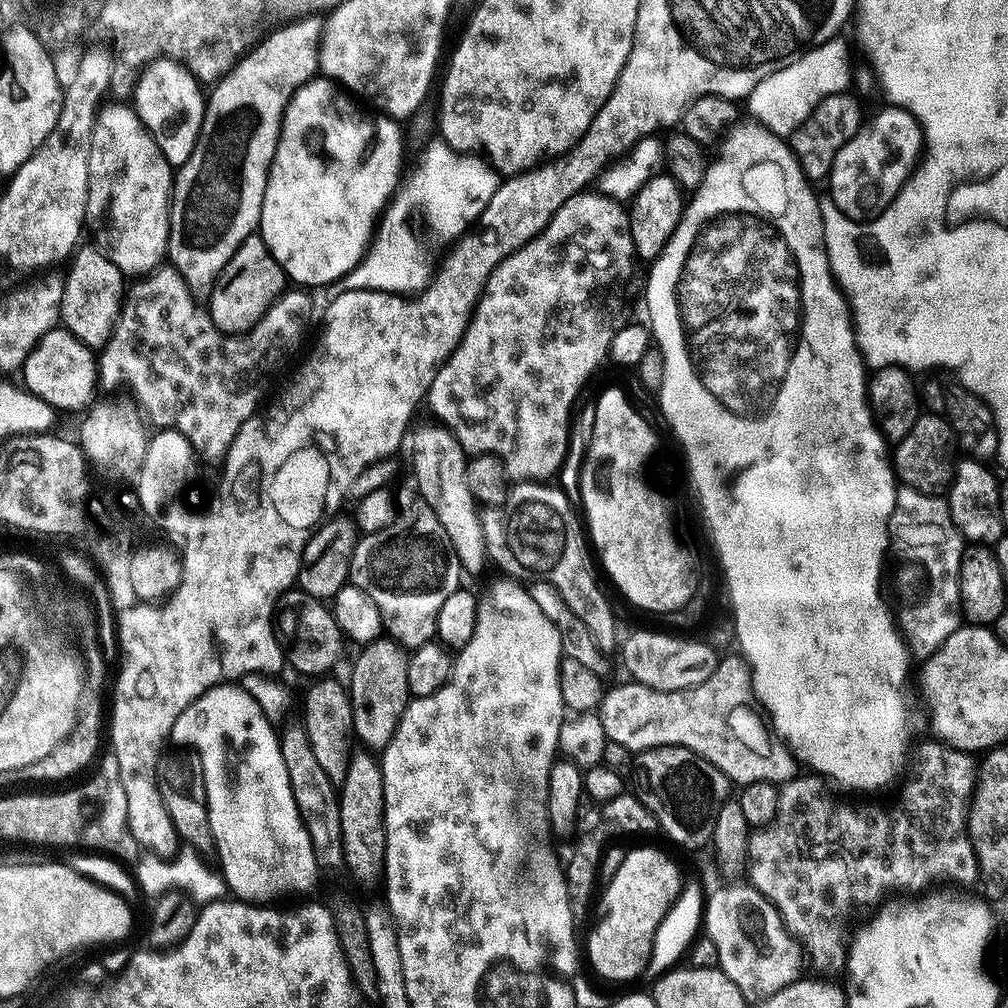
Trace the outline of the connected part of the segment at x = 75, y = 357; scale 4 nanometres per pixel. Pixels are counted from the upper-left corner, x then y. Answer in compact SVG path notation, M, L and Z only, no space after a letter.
M63 326L49 327L44 336L32 347L28 357L22 365L24 372L23 387L27 391L33 392L40 400L45 400L51 404L53 409L60 408L81 408L87 409L93 403L96 388L98 389L98 360L94 355L93 349L86 347L72 332Z

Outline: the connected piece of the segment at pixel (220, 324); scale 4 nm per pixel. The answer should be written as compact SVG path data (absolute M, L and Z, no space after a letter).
M259 234L245 238L242 246L234 250L230 262L220 271L220 277L211 285L212 304L210 315L214 326L225 334L243 334L254 327L270 310L270 306L286 288L284 271L270 254L264 239Z

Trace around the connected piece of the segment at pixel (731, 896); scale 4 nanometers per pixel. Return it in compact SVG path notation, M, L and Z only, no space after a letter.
M740 882L738 886L728 886L714 891L707 897L703 909L702 928L705 937L708 937L718 950L719 967L738 990L742 990L745 1001L759 1002L778 994L786 986L790 986L795 980L801 979L800 972L800 952L802 945L791 932L784 926L784 919L780 917L780 912L767 898L761 894L757 888L753 888L751 883Z

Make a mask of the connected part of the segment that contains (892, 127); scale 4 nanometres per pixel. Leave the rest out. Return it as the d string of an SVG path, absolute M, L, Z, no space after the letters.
M887 106L872 121L861 123L860 129L836 152L832 171L826 177L826 184L832 187L830 199L846 214L849 220L863 222L879 216L888 204L900 193L900 188L912 174L922 156L922 133L920 124L905 108Z

